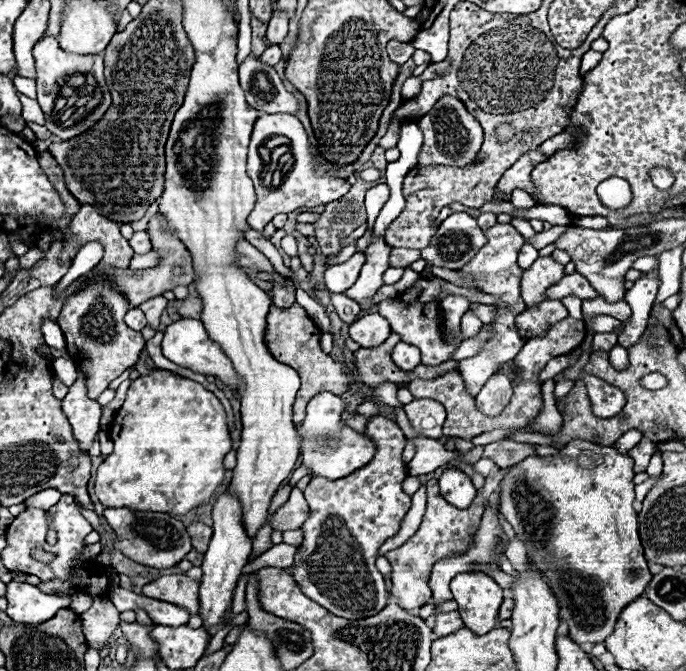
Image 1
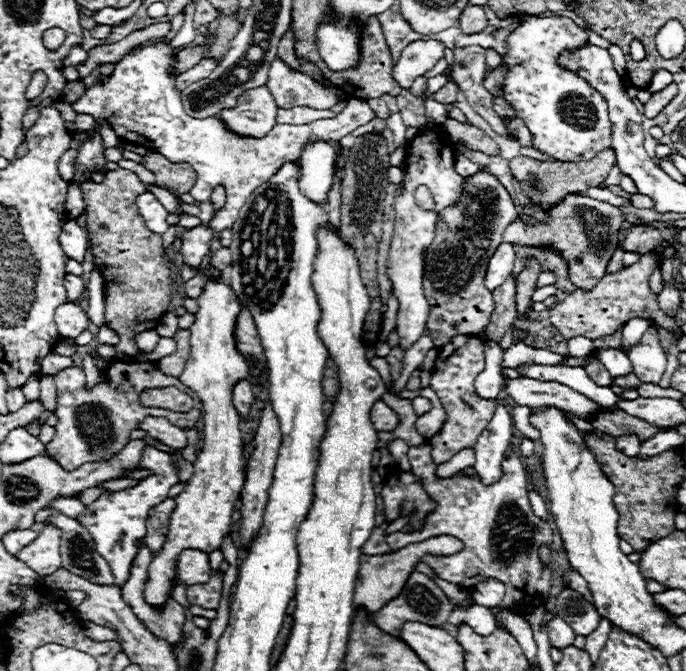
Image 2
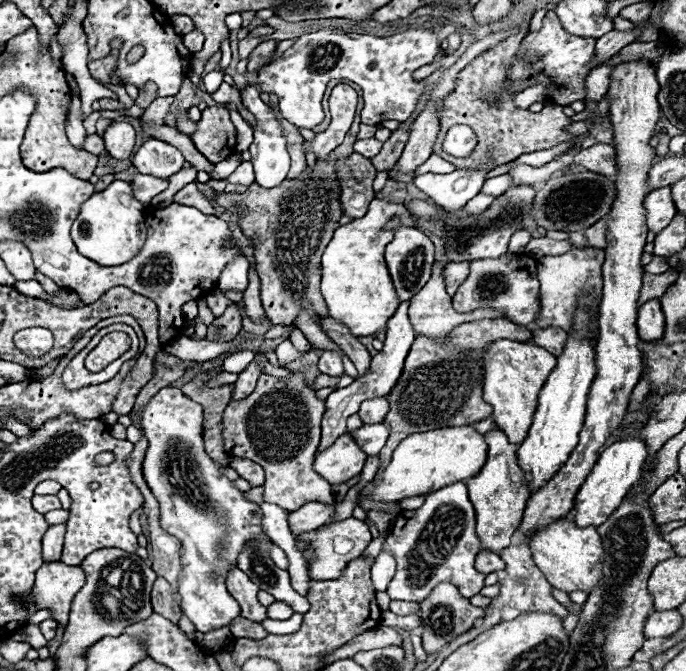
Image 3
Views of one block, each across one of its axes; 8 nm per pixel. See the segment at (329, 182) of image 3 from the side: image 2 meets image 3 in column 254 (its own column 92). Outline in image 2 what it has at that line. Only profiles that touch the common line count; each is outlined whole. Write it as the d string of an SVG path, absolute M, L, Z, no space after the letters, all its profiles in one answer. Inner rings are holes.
M124 168L110 170L104 182L88 182L80 186L80 190L86 204L86 230L94 268L100 270L106 282L106 326L120 336L116 354L120 358L132 358L138 352L134 336L156 328L160 318L168 312L172 300L174 286L164 242L160 234L152 234L146 228L142 216L138 214L136 198L146 192L146 186L134 172Z

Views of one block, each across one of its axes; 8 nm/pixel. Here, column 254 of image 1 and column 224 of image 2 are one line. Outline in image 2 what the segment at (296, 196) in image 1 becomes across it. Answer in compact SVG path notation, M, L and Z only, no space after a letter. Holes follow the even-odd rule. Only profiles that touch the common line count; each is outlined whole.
M146 42L132 52L128 52L108 76L106 84L102 86L96 82L88 88L88 94L82 96L72 108L76 112L84 112L94 116L94 120L104 120L120 138L120 142L134 142L142 144L148 150L156 150L166 156L170 162L188 162L198 178L190 190L190 196L200 202L210 202L210 196L216 186L224 186L226 190L226 206L218 210L212 218L212 250L202 262L201 272L185 284L185 297L197 298L205 285L203 270L210 266L212 254L220 248L220 234L222 230L230 228L248 196L268 182L282 164L292 162L300 156L300 148L308 138L324 138L324 140L340 140L342 136L350 134L362 124L368 124L376 118L374 110L368 106L364 98L350 98L346 108L336 118L316 120L312 124L292 126L292 124L276 124L272 132L262 138L242 138L240 134L232 132L220 118L190 118L180 102L180 90L176 88L176 76L168 72L168 68L176 62L174 48L164 42Z

